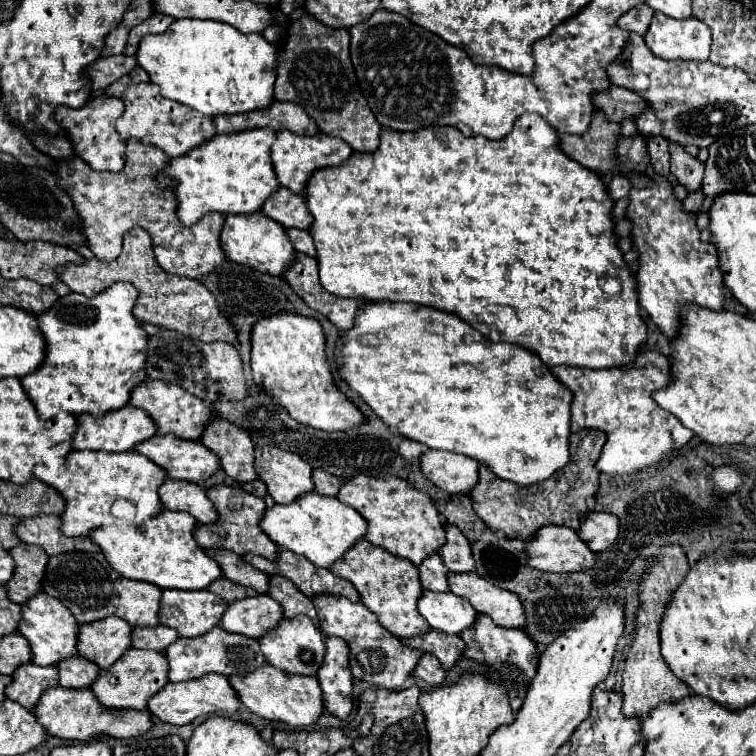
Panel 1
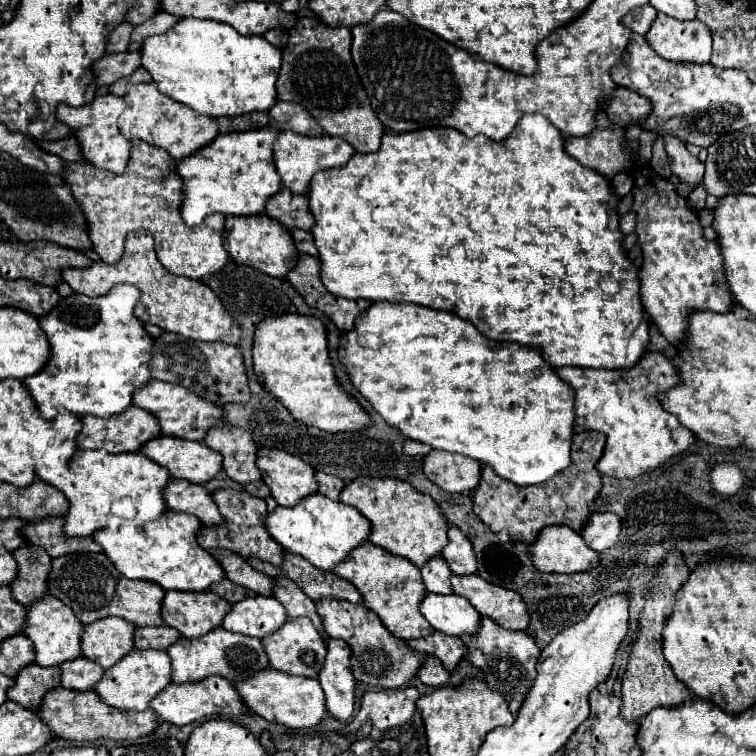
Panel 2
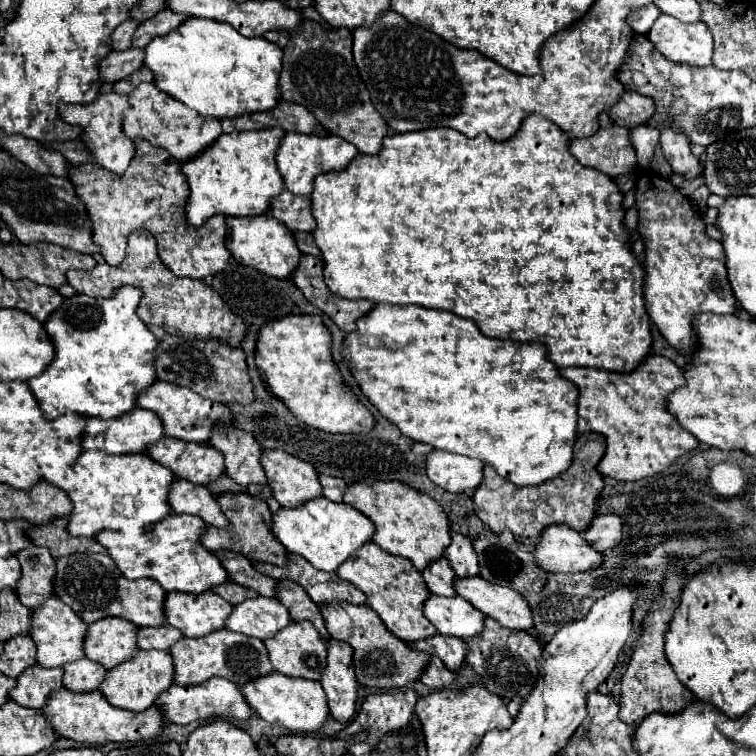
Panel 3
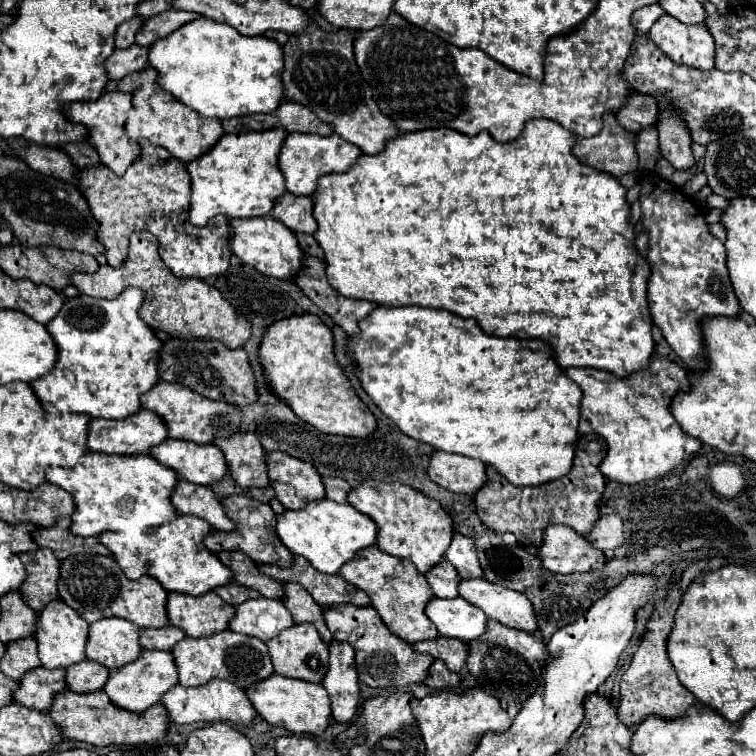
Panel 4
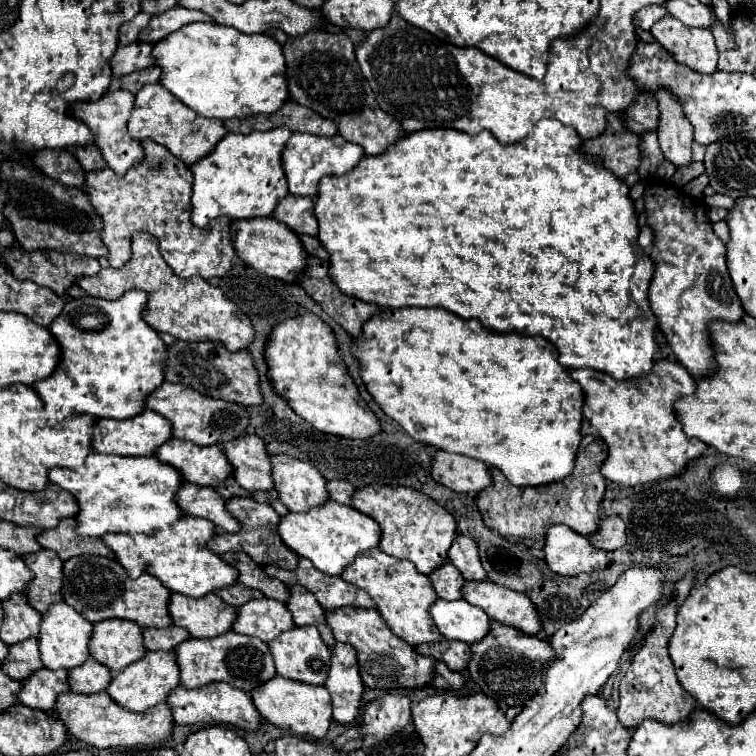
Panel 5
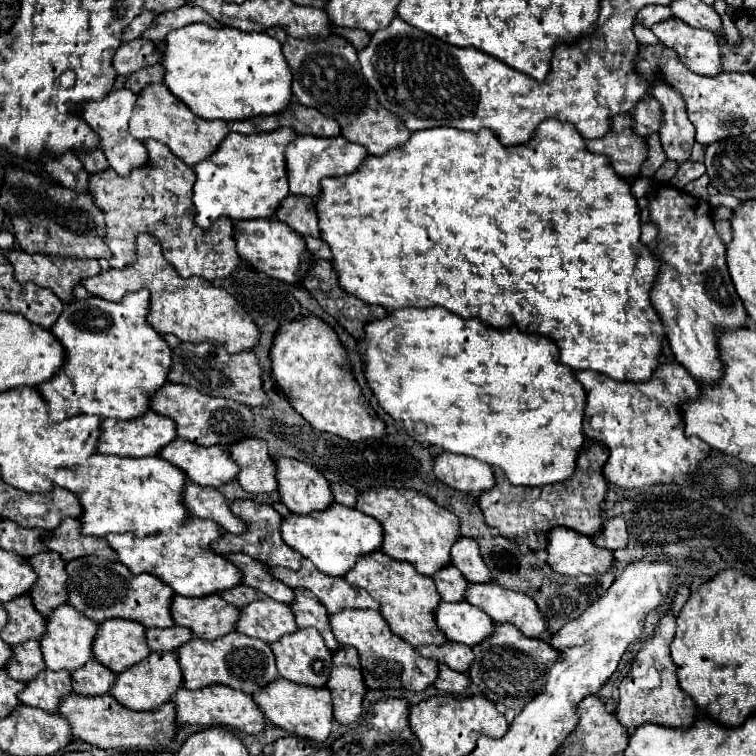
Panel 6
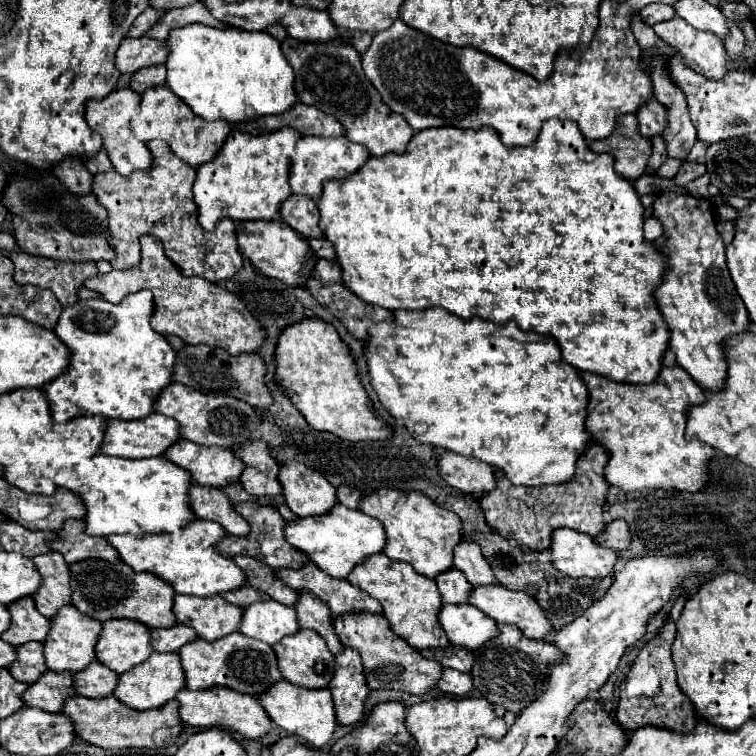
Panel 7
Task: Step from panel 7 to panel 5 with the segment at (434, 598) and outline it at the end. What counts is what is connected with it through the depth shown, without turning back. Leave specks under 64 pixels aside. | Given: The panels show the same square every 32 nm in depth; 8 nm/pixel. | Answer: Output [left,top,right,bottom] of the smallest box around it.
[342,548,442,646]

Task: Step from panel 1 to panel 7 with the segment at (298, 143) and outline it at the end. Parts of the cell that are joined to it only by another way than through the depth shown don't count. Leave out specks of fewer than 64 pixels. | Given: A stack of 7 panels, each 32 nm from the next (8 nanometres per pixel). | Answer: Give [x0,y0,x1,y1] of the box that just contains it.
[290,136,370,200]

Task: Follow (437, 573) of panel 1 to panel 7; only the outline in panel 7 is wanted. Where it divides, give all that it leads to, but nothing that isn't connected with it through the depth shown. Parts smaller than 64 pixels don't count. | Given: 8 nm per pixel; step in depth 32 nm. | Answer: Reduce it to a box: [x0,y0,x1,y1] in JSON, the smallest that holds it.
[436,568,472,604]

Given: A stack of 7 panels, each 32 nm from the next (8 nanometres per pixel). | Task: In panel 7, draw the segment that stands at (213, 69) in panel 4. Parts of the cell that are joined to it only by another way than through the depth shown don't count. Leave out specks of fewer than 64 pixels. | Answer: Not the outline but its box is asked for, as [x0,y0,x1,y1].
[166,24,298,124]

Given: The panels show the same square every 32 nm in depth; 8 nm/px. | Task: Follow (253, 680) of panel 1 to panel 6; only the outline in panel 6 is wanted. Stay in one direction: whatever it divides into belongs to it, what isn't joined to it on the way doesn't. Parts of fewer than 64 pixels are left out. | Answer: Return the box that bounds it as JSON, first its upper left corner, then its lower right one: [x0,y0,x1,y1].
[254,678,334,744]

